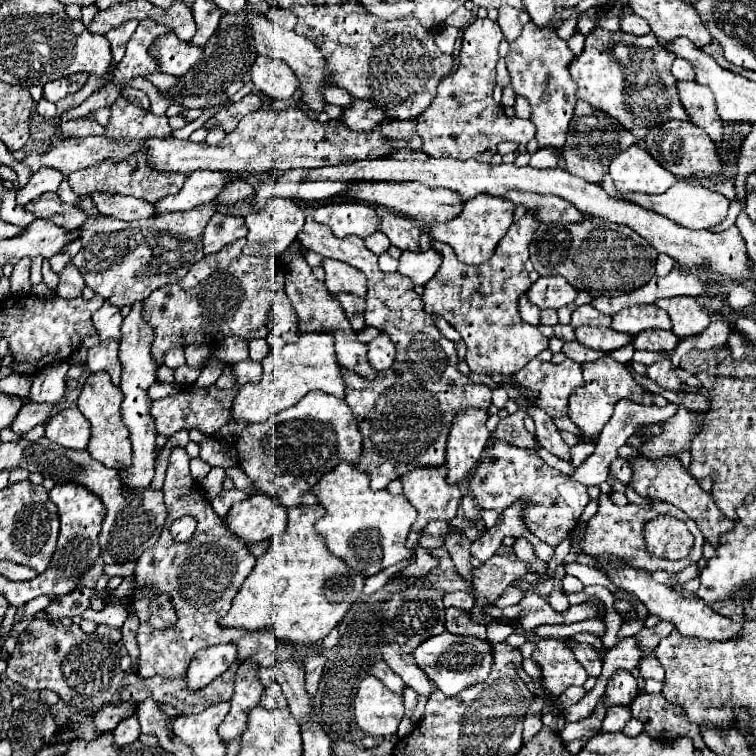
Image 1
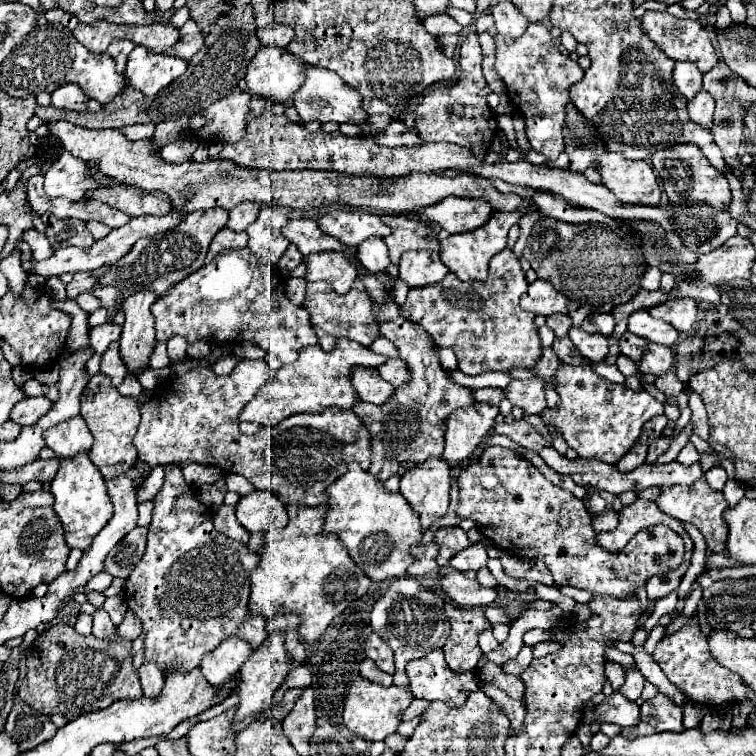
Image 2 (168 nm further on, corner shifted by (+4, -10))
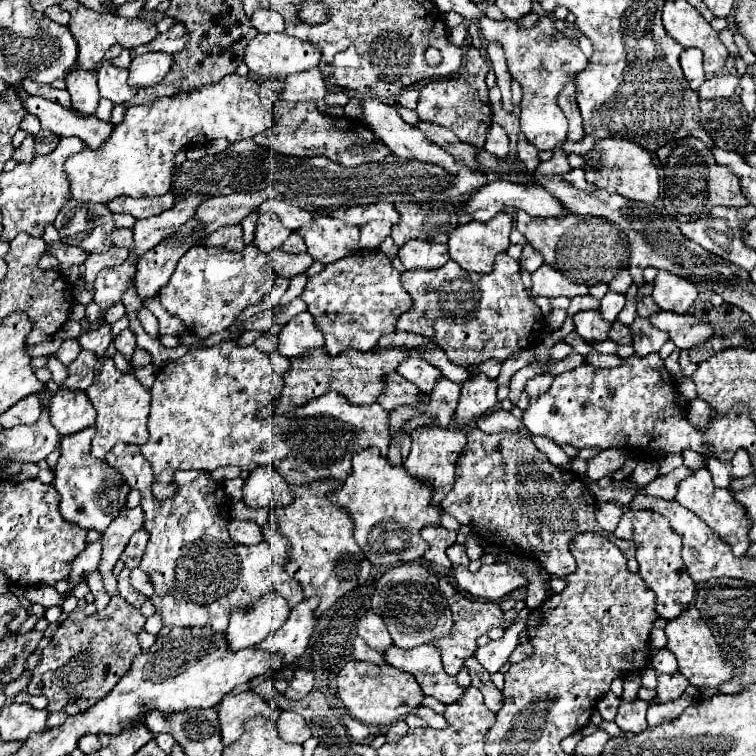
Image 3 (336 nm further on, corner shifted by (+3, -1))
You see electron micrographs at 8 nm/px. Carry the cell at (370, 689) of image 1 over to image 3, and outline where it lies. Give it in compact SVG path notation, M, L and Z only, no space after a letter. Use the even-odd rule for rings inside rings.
M350 661L344 665L344 669L338 675L338 695L346 707L346 711L368 725L376 727L388 727L396 723L398 719L404 719L410 715L422 701L424 693L416 679L400 669L394 669L392 665L370 665L362 661Z

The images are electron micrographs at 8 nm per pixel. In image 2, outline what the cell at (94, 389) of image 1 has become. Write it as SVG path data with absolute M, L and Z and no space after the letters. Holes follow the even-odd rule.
M105 374L91 376L83 396L81 396L81 416L87 420L87 426L95 438L89 458L99 468L105 480L111 480L119 474L125 474L137 462L137 450L133 446L133 436L139 426L139 402L129 396L121 396L111 384L111 378Z

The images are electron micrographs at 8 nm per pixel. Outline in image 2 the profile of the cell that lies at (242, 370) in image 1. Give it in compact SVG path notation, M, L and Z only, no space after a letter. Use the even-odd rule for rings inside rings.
M239 360L239 364L227 376L217 376L213 372L213 366L199 366L185 372L183 376L169 376L165 382L159 384L151 400L141 406L141 424L133 440L135 448L139 450L139 460L151 468L167 464L185 466L191 462L203 466L217 466L227 474L245 476L259 490L275 492L283 504L325 504L327 486L347 472L347 464L351 460L359 462L363 470L369 470L371 434L363 426L363 422L353 414L353 410L339 410L335 406L319 414L295 414L279 422L279 426L275 426L275 434L241 434L239 408L243 408L255 396L259 386L267 384L273 376L275 372L267 366L265 360Z

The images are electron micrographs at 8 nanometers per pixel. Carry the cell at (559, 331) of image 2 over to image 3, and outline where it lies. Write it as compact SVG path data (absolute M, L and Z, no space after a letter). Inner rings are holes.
M588 295L576 296L574 299L571 299L567 314L572 317L577 312L584 311L584 309L598 309L598 303L600 303L600 301L594 301L594 299L588 297Z

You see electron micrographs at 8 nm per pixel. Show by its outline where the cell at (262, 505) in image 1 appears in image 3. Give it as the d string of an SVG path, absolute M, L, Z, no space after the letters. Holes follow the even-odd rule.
M272 465L254 469L246 479L242 493L242 501L250 509L276 509L286 507L294 501L290 485L284 481L284 477L280 477L280 473L276 473Z

